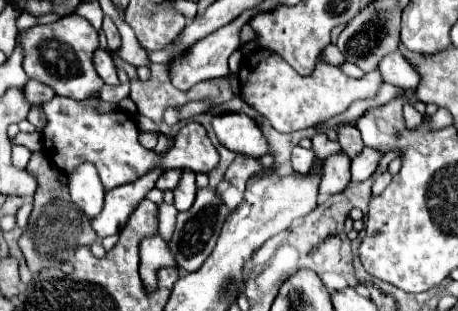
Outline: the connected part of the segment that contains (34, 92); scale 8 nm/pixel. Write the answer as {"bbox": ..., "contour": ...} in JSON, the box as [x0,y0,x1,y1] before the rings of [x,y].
{"bbox":[25,79,55,105],"contour":[[[29,79],[27,85],[25,85],[25,95],[27,95],[27,99],[29,99],[31,105],[43,105],[43,103],[49,101],[55,93],[53,93],[53,89],[51,89],[49,85],[45,85],[45,83],[41,83],[41,81]]]}

